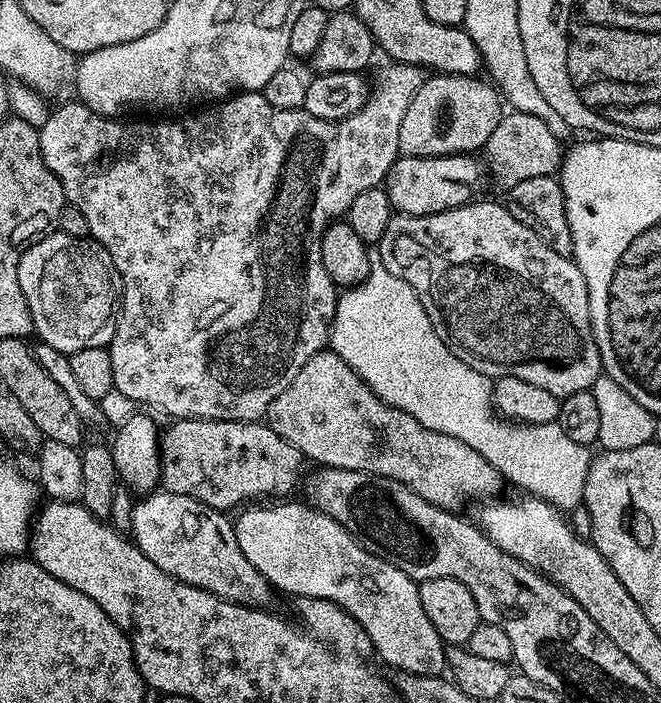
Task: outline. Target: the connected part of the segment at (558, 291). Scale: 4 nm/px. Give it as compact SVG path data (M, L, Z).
M477 198L470 204L463 204L445 212L435 212L429 216L393 215L386 226L386 234L382 234L378 251L380 251L379 263L384 264L386 270L390 270L390 274L402 278L402 282L406 282L414 290L414 294L418 294L418 302L422 302L430 322L434 322L438 338L442 338L442 342L446 342L446 346L450 346L452 353L462 358L466 366L493 378L501 376L522 378L522 382L530 382L530 386L538 386L541 390L547 390L549 394L561 398L589 391L595 380L602 375L600 354L592 341L588 291L586 278L582 278L582 270L578 270L575 260L558 254L550 246L546 246L546 242L542 242L542 238L538 238L534 230L522 226L522 222L518 222L518 218L514 218L514 214L510 214L510 210L503 203L495 204L492 200Z

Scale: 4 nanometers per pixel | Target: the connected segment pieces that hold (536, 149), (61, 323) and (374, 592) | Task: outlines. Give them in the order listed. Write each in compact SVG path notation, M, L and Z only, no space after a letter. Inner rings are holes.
M513 110L501 115L498 126L494 126L494 134L490 134L482 152L488 155L487 167L496 171L497 178L504 186L517 184L526 178L556 176L562 163L562 141L555 137L546 123L531 114Z
M59 230L50 233L42 238L42 242L30 246L30 250L22 254L22 262L18 266L18 282L30 306L35 335L40 335L39 339L43 343L69 354L87 348L107 348L112 343L124 287L114 266L114 258L110 258L108 251L98 241L88 236L70 238L70 234Z
M272 502L269 508L260 508L264 506L248 506L239 513L240 517L235 517L234 527L236 529L236 537L238 538L238 546L242 549L242 554L246 554L250 566L254 566L254 570L258 570L258 574L262 574L267 578L268 583L273 589L289 592L292 598L301 596L309 596L310 598L318 598L319 600L328 600L332 604L339 606L344 612L348 612L359 624L362 630L366 630L366 634L370 638L375 655L380 655L386 663L396 672L409 672L410 674L418 674L419 676L438 676L441 675L442 669L442 641L438 630L434 630L434 626L430 626L427 622L419 622L420 624L412 624L412 616L417 618L423 617L422 598L420 597L420 586L417 581L411 580L410 577L402 570L398 570L398 566L390 566L390 562L386 562L382 558L378 558L374 554L370 554L350 535L347 530L338 522L334 522L332 518L325 512L320 512L316 508L309 506L307 503L288 504L292 502Z

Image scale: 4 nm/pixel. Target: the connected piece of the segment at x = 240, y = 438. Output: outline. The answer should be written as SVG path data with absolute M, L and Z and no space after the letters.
M176 418L160 437L160 478L163 491L188 496L206 506L227 513L228 508L260 502L263 496L268 498L288 498L300 480L300 471L305 461L300 452L290 442L278 438L267 423L251 420L190 420Z

